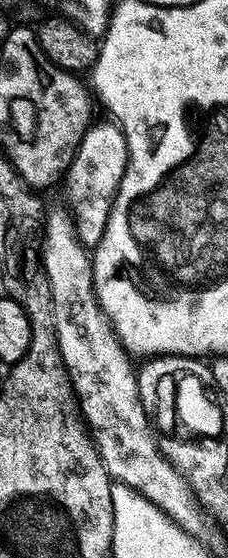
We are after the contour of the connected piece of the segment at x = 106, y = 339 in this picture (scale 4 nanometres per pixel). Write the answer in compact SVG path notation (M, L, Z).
M64 208L48 210L43 230L41 260L45 262L45 274L51 283L51 299L55 311L55 329L59 339L61 358L65 364L65 370L69 373L69 381L73 385L81 415L85 418L85 424L93 435L93 441L97 445L97 450L110 478L114 482L137 489L149 501L155 502L173 521L182 525L188 533L192 533L198 539L204 538L206 518L197 504L193 489L185 482L183 475L179 475L177 468L162 455L153 437L154 428L150 414L145 411L140 401L135 365L133 367L129 362L132 361L130 356L122 348L121 341L116 337L109 320L105 318L100 303L97 302L97 296L93 290L93 263L90 250L79 243L77 233L73 230L72 218Z

